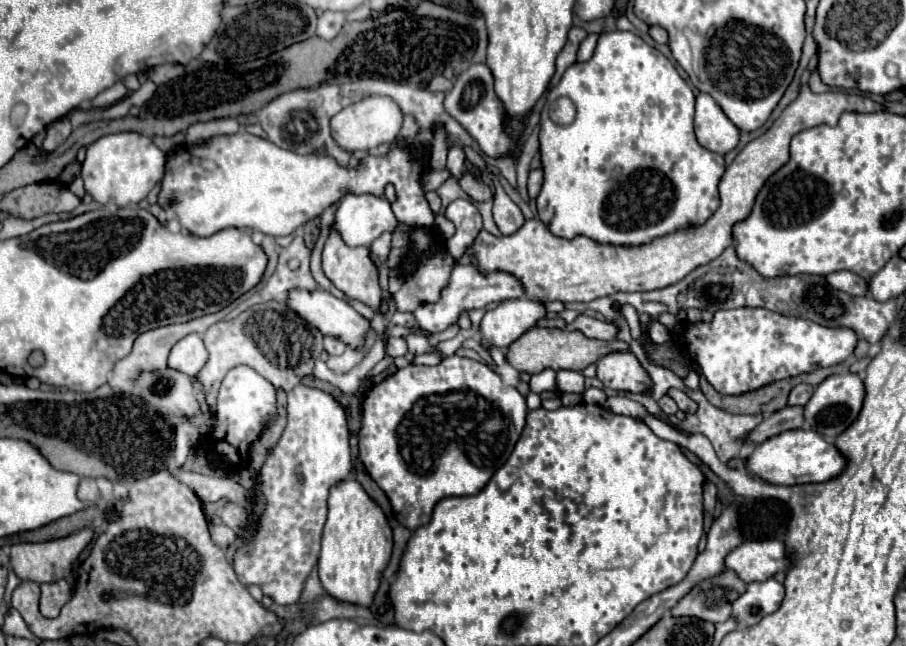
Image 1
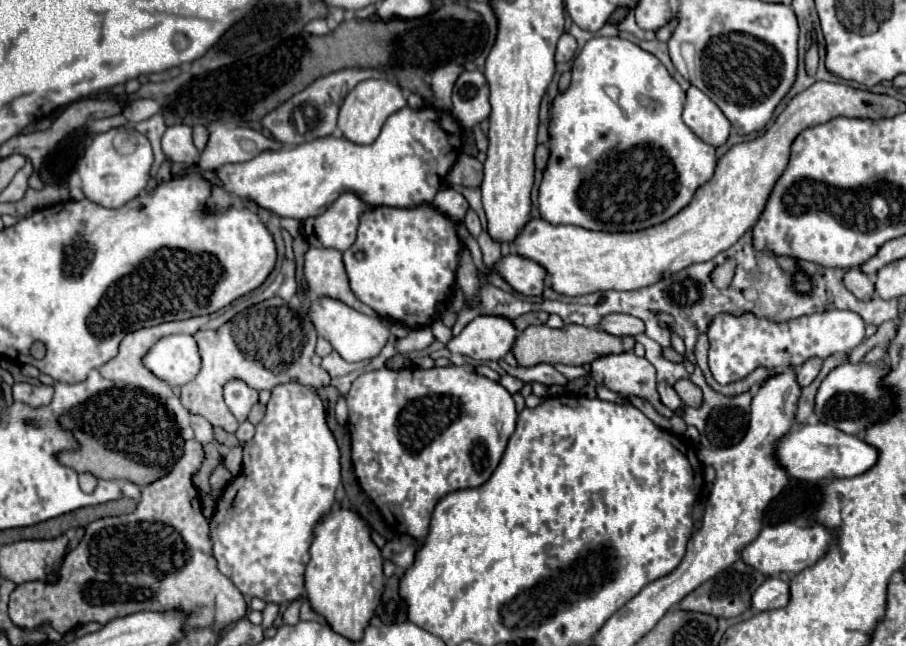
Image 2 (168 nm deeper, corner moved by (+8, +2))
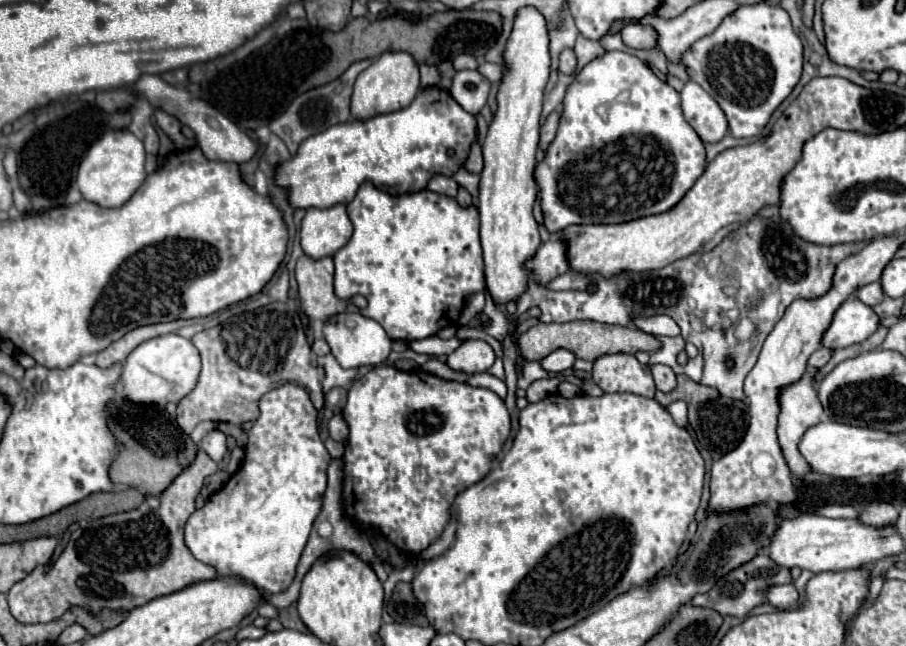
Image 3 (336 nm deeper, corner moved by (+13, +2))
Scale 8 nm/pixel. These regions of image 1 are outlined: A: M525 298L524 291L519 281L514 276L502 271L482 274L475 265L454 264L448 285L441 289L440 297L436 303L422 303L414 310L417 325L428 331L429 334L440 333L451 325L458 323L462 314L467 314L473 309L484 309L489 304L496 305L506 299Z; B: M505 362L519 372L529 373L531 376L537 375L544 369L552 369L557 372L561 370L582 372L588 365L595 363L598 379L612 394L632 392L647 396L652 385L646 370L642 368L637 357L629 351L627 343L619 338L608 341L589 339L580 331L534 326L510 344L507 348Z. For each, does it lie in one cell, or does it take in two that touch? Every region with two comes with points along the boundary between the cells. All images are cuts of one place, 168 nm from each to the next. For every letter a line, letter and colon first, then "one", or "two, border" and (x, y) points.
A: one
B: two, border (628, 350), (608, 352), (595, 364)

